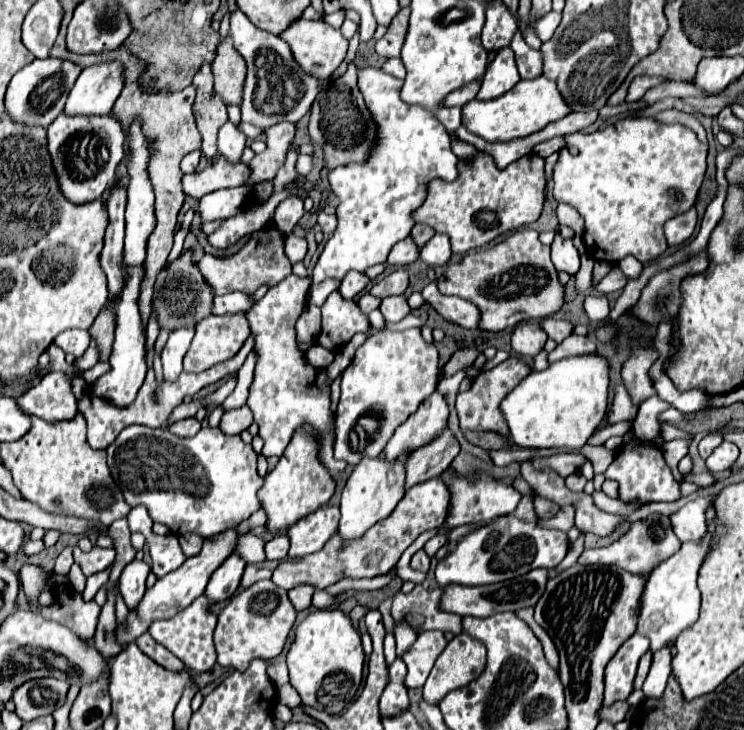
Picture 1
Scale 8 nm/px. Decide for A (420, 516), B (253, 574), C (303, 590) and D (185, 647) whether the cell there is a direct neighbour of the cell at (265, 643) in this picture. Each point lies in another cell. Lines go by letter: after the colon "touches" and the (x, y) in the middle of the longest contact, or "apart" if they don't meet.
A: touches (278, 585)
B: touches (255, 582)
C: touches (290, 601)
D: touches (213, 639)

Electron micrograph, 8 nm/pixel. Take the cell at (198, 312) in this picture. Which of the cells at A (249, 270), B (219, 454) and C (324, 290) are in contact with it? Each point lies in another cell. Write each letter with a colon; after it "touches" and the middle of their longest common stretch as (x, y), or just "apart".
A: touches (205, 278)
B: apart
C: apart

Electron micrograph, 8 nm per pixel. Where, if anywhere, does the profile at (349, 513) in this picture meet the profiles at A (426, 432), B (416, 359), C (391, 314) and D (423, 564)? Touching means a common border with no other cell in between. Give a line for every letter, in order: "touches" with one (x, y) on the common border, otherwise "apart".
A: touches (392, 461)
B: touches (366, 457)
C: apart
D: apart

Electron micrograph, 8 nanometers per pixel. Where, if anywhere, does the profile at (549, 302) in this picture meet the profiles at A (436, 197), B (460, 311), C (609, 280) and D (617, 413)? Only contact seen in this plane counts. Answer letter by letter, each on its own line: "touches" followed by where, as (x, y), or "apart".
A: touches (477, 248)
B: touches (465, 299)
C: apart
D: apart

